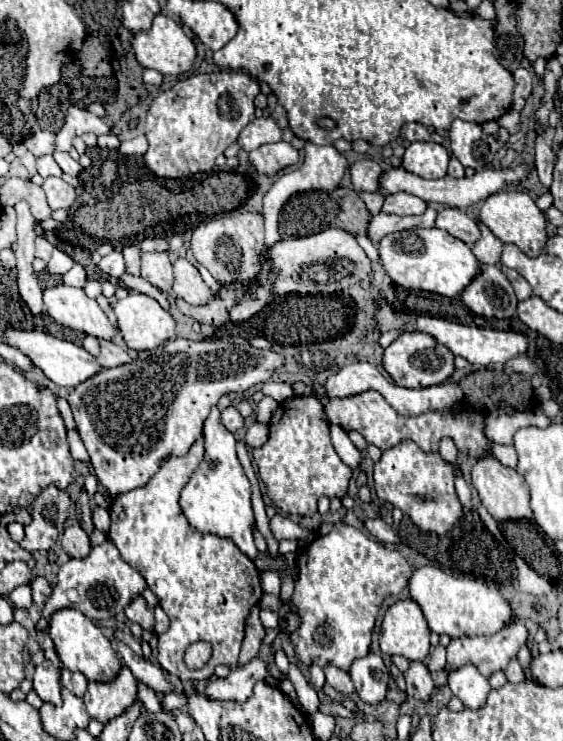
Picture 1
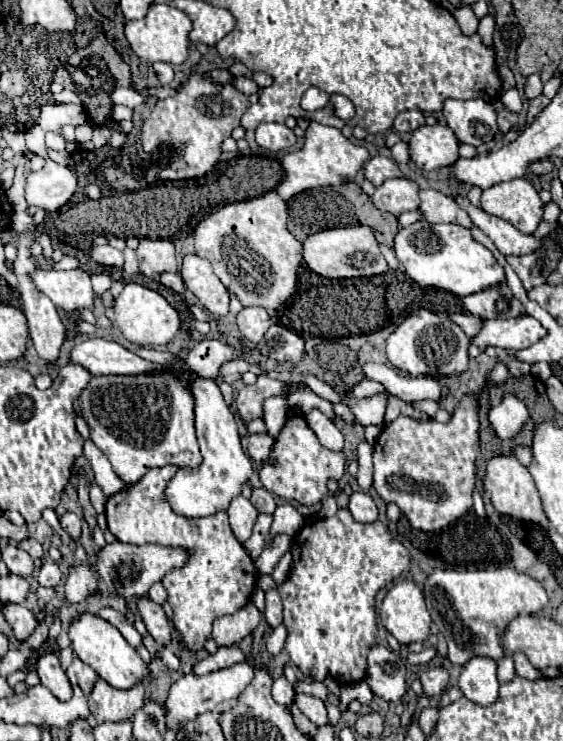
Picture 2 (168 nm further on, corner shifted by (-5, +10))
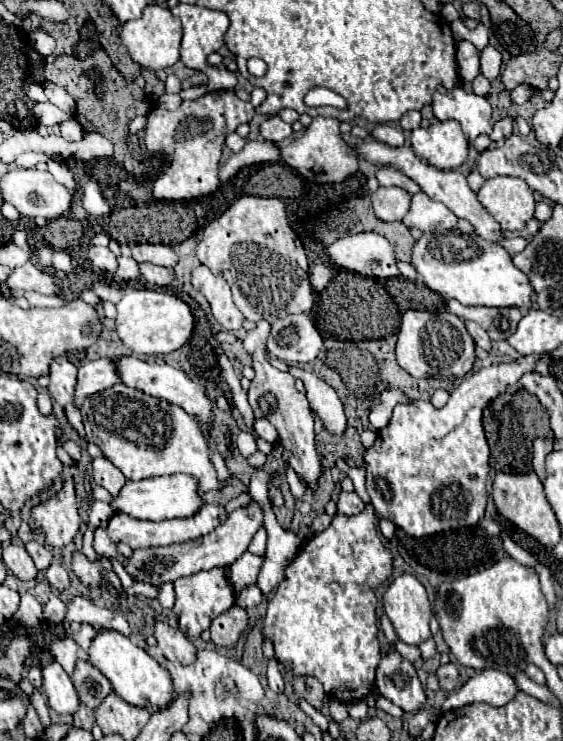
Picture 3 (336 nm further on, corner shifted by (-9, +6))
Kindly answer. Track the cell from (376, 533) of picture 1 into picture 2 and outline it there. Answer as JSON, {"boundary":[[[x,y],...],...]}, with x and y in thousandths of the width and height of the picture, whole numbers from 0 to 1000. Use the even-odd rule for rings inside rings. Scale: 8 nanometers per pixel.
{"boundary":[[[629,664],[622,669],[618,688],[622,688],[622,694],[629,696],[632,704],[657,707],[657,704],[671,702],[671,686],[668,686],[664,675],[654,667],[647,667],[647,664]]]}

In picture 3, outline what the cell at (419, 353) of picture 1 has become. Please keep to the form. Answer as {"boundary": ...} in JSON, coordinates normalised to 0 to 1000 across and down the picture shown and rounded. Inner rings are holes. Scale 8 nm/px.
{"boundary":[[[725,418],[714,426],[703,462],[703,486],[735,510],[817,510],[828,507],[842,494],[842,459],[831,451],[824,432],[796,421],[760,421],[760,418]]]}

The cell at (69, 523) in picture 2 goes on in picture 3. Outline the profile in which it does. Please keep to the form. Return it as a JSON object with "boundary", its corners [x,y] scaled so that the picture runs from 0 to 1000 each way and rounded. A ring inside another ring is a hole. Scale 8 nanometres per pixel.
{"boundary":[[[117,648],[96,669],[64,680],[57,686],[57,702],[85,737],[121,737],[142,713],[131,648]]]}

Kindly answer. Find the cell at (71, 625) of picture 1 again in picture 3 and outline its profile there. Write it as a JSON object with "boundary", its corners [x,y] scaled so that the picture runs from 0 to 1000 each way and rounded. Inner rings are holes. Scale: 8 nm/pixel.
{"boundary":[[[178,850],[156,877],[156,891],[199,920],[202,934],[234,953],[281,961],[281,955],[295,955],[295,950],[309,945],[309,923],[298,904],[288,901],[270,885],[263,885],[249,872],[242,872],[227,858],[217,858],[213,853]]]}

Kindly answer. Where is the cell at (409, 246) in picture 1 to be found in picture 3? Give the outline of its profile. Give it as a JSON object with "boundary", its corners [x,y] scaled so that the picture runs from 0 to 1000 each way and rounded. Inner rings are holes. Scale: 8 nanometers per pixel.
{"boundary":[[[792,310],[789,316],[750,316],[732,337],[732,356],[764,391],[810,402],[824,413],[917,413],[927,421],[938,421],[948,413],[938,372],[909,356],[895,332],[860,324],[845,313],[821,316],[817,310]]]}

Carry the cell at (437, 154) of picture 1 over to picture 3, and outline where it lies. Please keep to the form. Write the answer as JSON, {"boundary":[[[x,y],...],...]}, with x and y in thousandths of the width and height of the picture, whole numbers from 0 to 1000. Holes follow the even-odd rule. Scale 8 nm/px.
{"boundary":[[[789,162],[789,165],[771,165],[760,173],[739,173],[732,178],[732,202],[753,219],[785,229],[799,229],[817,224],[831,213],[831,189],[821,181],[817,167],[810,162]]]}

